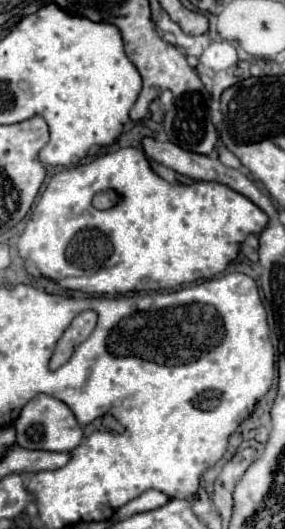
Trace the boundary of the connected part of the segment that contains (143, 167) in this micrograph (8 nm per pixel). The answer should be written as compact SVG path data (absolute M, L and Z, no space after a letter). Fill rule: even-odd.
M120 148L52 176L18 240L18 254L32 276L42 274L58 281L60 288L80 290L84 294L116 296L136 290L170 290L222 274L238 256L244 240L250 234L260 234L266 226L268 216L230 186L220 182L170 184L152 172L142 150ZM104 190L114 190L120 202L110 210L94 210L92 198Z

